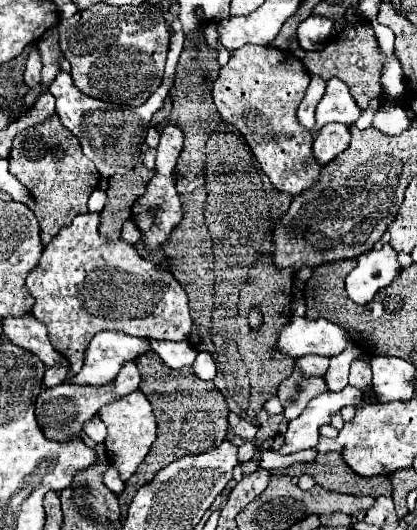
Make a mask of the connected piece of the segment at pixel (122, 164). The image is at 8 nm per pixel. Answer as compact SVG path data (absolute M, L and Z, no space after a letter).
M175 31L171 35L171 45L169 45L169 55L165 63L165 77L161 87L139 107L121 107L113 103L105 103L99 99L91 99L83 95L71 81L71 74L60 71L49 87L49 93L57 99L57 115L61 123L81 141L83 153L95 163L97 171L101 173L103 179L109 179L113 175L123 175L133 169L133 165L139 161L143 153L143 143L145 135L149 129L151 117L163 107L163 101L167 97L167 91L173 87L173 77L175 77L175 67L177 67L177 55L181 55L185 43L185 35L181 31Z

